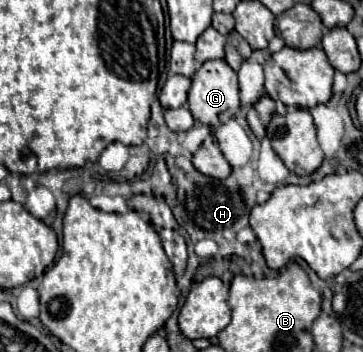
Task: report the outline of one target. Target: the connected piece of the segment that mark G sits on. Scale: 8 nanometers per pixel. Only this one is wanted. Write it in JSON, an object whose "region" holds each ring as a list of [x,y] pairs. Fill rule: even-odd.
{"region":[[[205,61],[201,69],[193,75],[189,89],[189,109],[197,121],[203,125],[219,125],[221,121],[229,119],[239,111],[239,87],[237,87],[237,73],[229,69],[227,61]]]}

